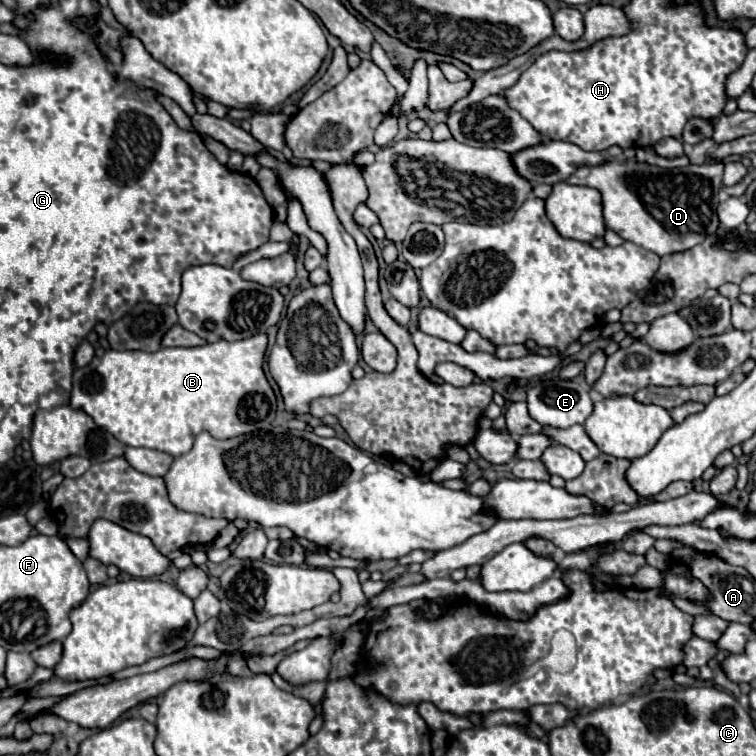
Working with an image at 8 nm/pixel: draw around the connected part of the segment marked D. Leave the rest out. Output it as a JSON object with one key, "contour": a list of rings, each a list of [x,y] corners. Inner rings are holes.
{"contour":[[[611,159],[603,165],[585,165],[577,169],[567,179],[567,183],[595,187],[601,193],[605,225],[621,235],[625,241],[641,245],[663,257],[669,253],[691,249],[707,235],[717,231],[717,193],[721,189],[721,177],[721,163],[661,169],[649,163]]]}

